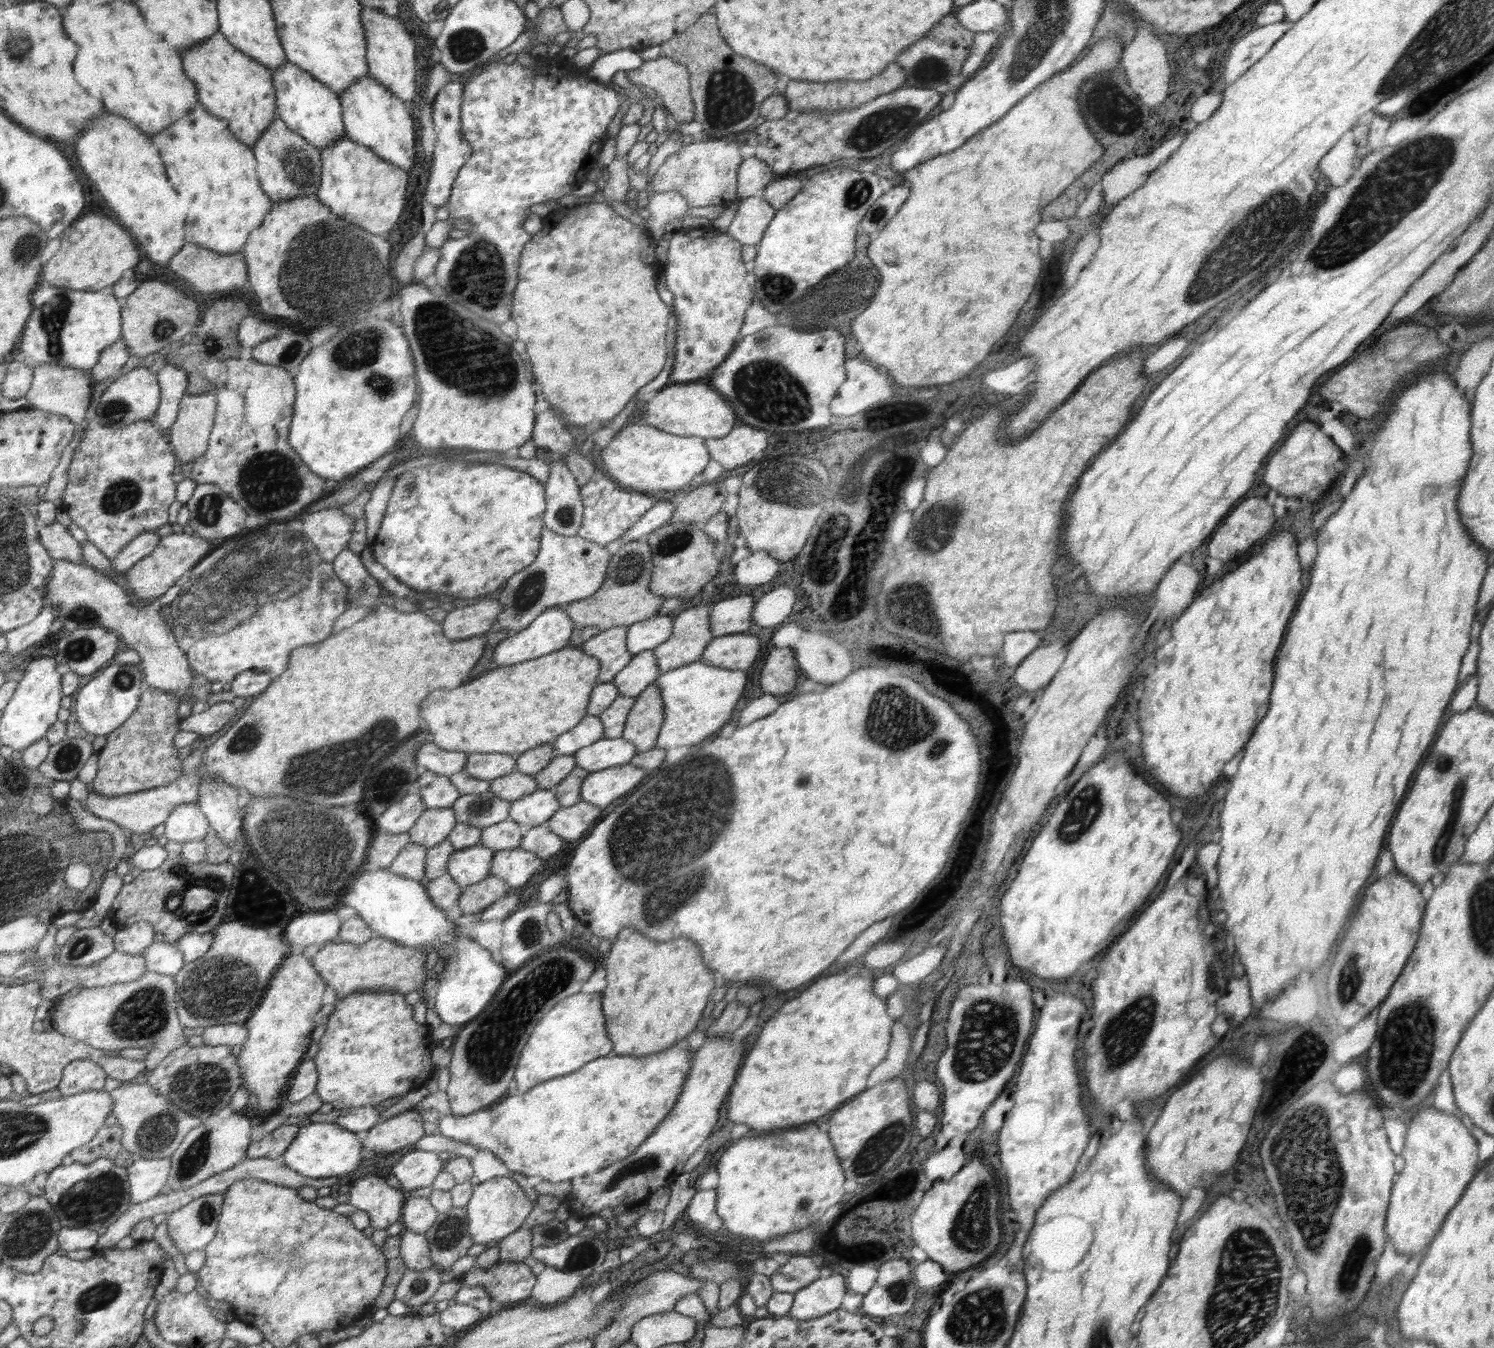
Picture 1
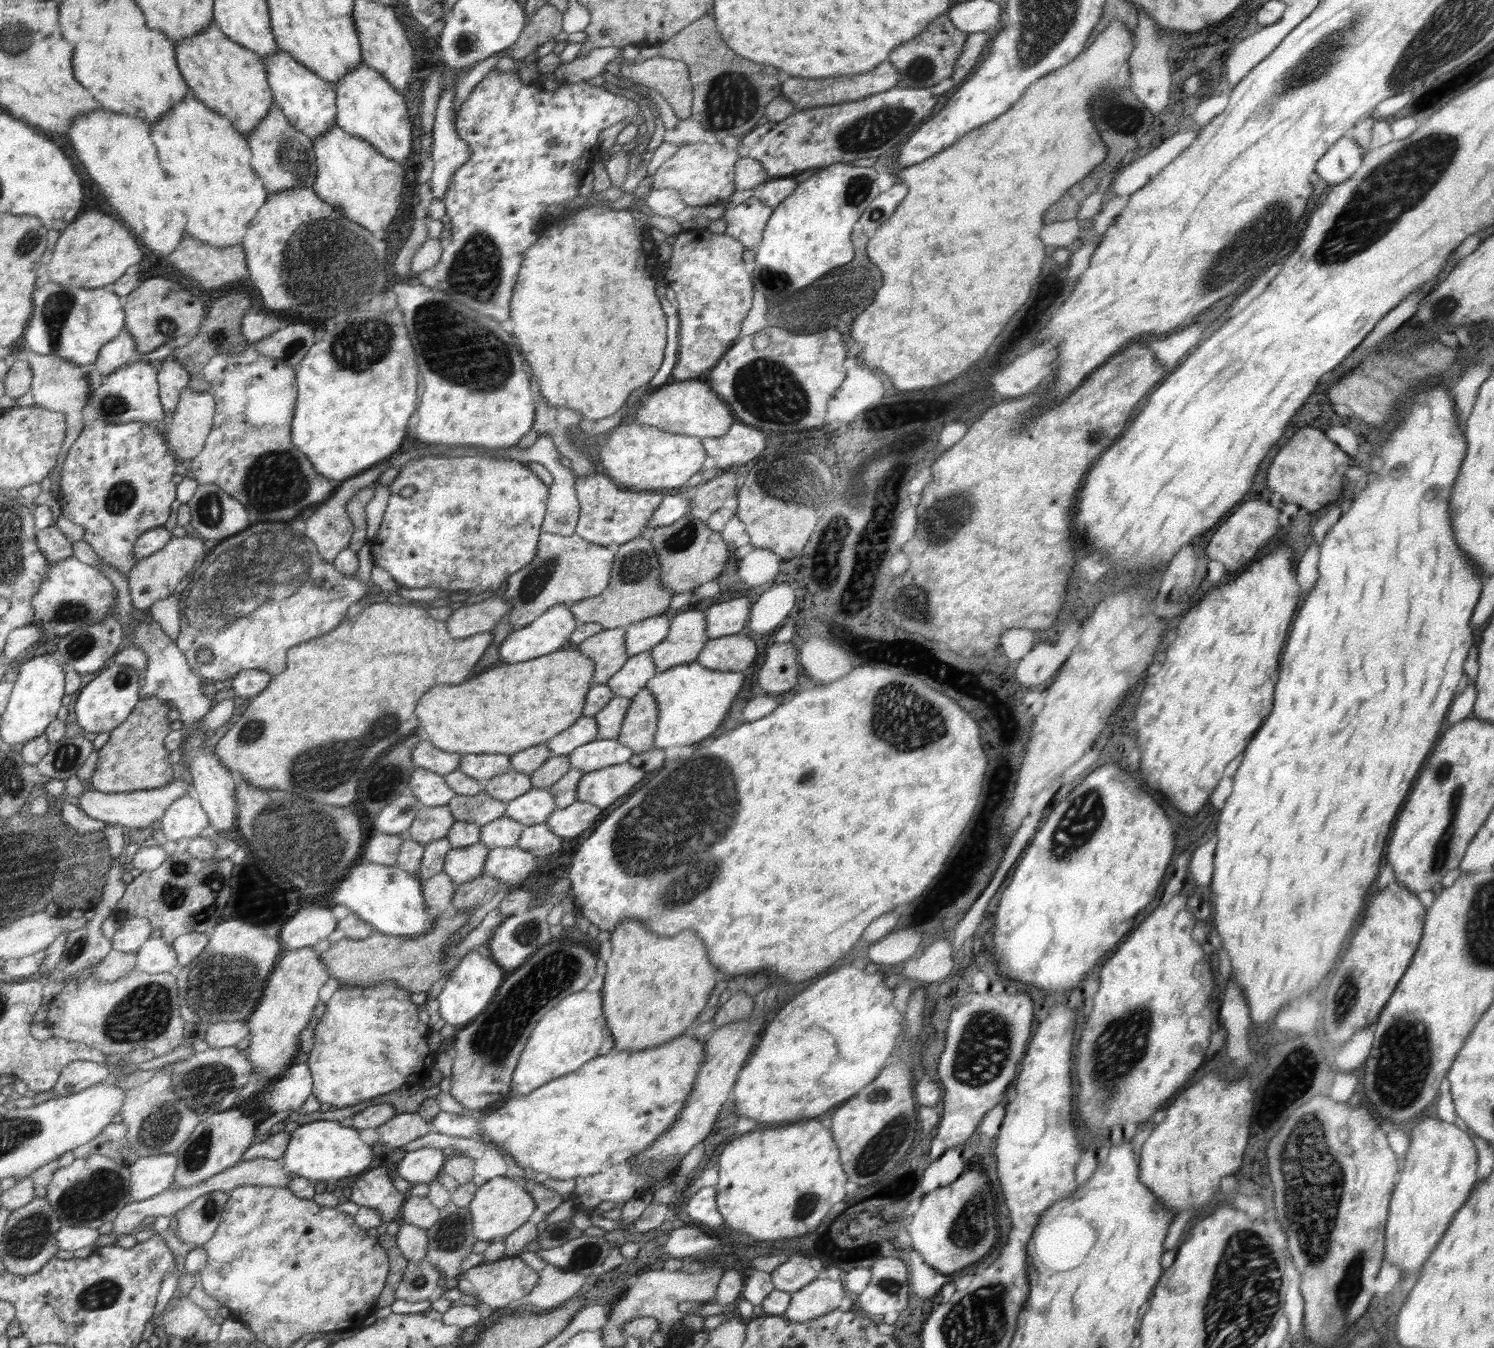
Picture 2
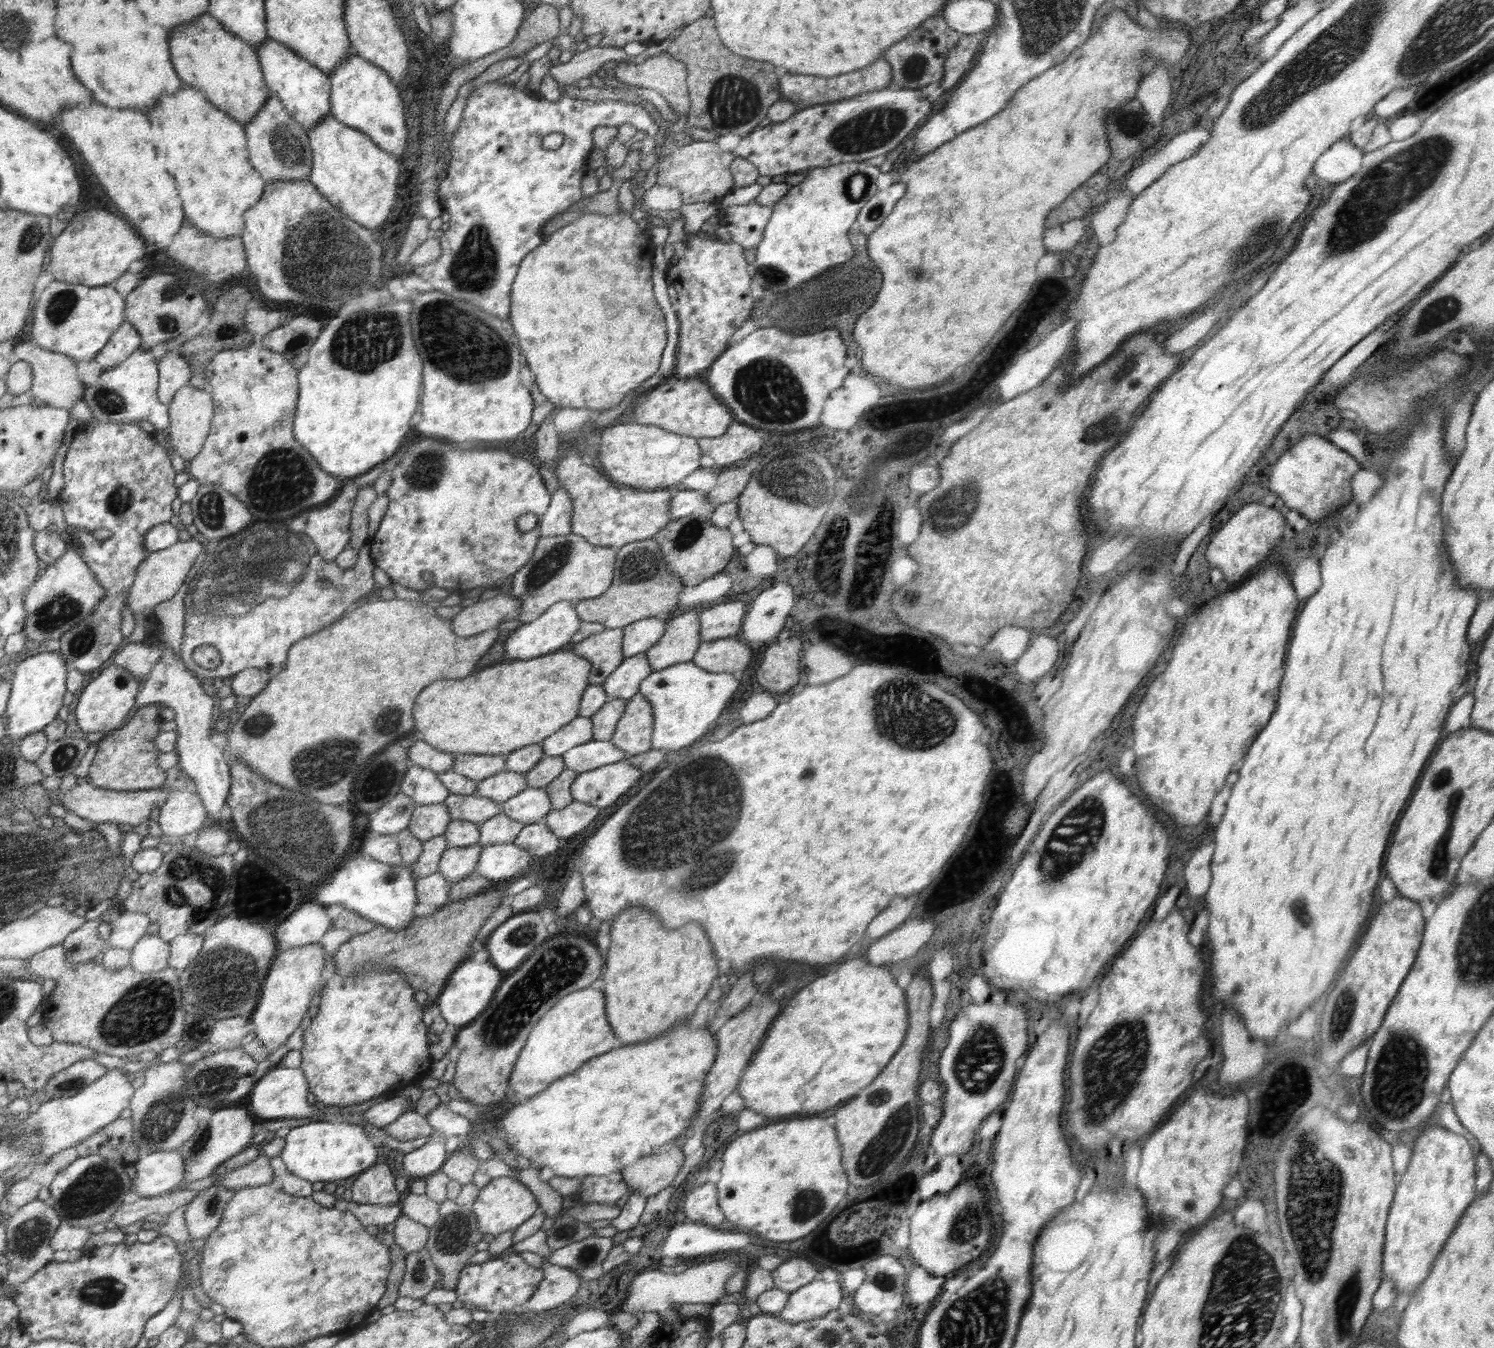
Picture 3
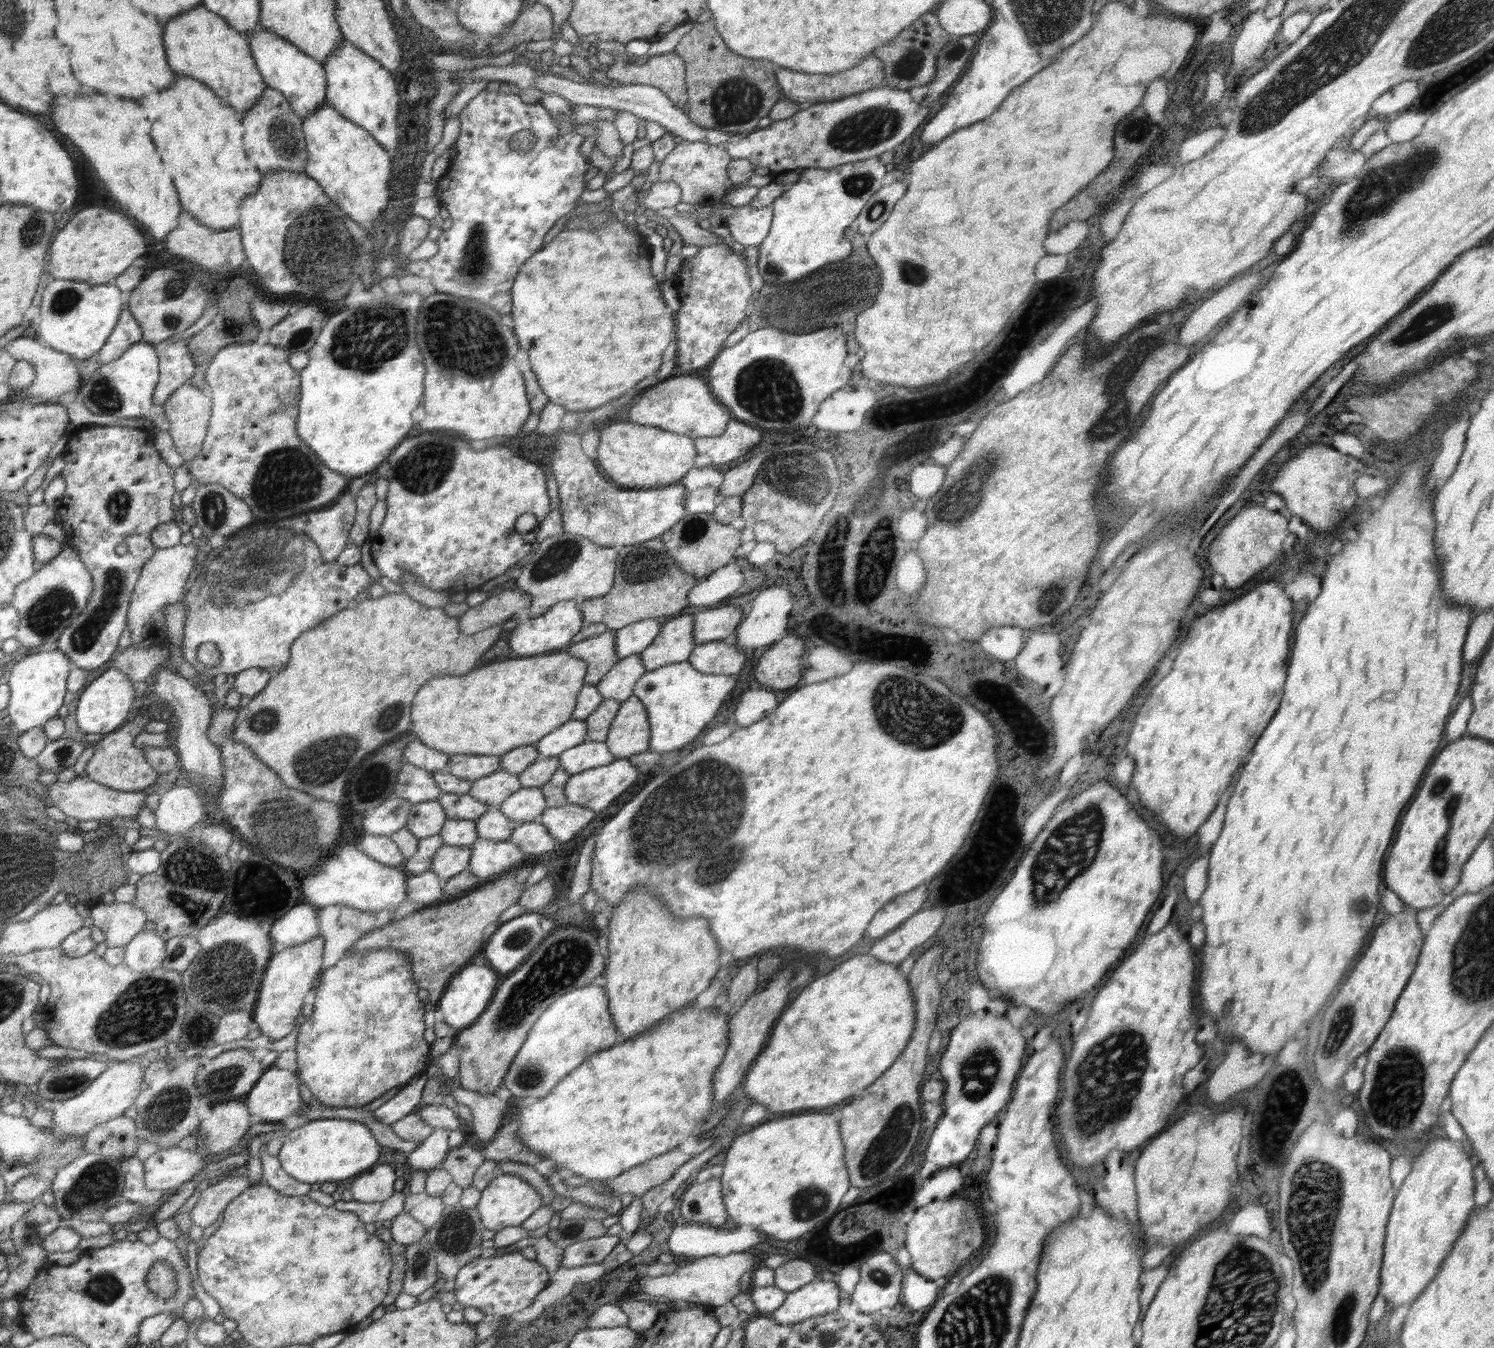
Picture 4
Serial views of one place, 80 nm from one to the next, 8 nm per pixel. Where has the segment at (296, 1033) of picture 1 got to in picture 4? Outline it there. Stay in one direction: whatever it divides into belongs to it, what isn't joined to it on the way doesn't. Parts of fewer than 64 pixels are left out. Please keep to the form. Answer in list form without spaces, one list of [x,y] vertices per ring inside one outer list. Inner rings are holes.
[[[320,934],[308,942],[285,948],[270,960],[270,966],[260,986],[259,1002],[256,1002],[252,1014],[252,1022],[254,1026],[260,1028],[263,1036],[274,1042],[284,1038],[292,1030],[294,1018],[300,1014],[304,996],[314,988],[312,980],[324,969],[320,968],[320,964],[323,964],[325,952],[325,938]]]

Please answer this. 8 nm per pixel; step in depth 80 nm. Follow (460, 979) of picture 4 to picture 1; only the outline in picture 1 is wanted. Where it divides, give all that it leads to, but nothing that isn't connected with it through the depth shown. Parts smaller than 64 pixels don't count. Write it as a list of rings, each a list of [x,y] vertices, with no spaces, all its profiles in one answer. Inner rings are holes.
[[[365,868],[360,878],[352,881],[342,904],[355,908],[357,916],[367,922],[376,937],[397,941],[407,947],[438,948],[439,956],[446,958],[446,963],[442,975],[438,975],[440,986],[430,1005],[442,1023],[453,1027],[454,1024],[470,1023],[488,1006],[490,998],[502,990],[502,982],[508,974],[506,967],[502,963],[498,966],[488,949],[469,935],[454,939],[452,932],[458,923],[448,918],[448,910],[435,905],[424,882],[394,874],[388,869],[370,871]]]

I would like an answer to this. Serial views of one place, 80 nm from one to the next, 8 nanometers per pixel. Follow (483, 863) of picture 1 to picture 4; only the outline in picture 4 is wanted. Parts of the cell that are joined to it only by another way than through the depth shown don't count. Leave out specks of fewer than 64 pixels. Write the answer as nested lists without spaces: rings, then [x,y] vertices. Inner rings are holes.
[[[442,845],[434,853],[431,871],[444,882],[467,868],[471,862],[471,854],[472,849],[469,846]]]

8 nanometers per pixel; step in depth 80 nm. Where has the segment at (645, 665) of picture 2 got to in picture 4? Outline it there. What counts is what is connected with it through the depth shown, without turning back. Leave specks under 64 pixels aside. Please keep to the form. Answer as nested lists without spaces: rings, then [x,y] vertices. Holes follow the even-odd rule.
[[[632,655],[616,662],[595,687],[605,699],[626,701],[634,694],[636,682],[646,672],[647,667],[643,665],[643,659],[639,655]]]

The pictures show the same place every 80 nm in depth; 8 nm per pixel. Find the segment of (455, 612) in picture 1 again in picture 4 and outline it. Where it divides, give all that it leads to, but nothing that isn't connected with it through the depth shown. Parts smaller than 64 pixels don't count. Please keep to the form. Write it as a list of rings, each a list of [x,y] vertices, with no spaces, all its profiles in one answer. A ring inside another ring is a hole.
[[[518,588],[504,590],[479,605],[469,607],[459,617],[459,629],[463,634],[476,634],[492,626],[503,625],[513,616],[522,616],[532,601],[531,594]]]

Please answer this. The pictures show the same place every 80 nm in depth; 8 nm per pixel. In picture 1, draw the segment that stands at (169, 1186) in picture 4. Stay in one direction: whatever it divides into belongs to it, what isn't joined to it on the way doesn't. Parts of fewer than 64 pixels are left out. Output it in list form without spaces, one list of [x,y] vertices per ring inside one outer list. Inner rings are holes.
[[[136,1157],[135,1161],[127,1167],[128,1182],[129,1182],[129,1195],[131,1204],[138,1204],[139,1202],[150,1201],[151,1198],[158,1196],[161,1192],[165,1191],[167,1178],[171,1172],[171,1158],[158,1158],[142,1159]]]

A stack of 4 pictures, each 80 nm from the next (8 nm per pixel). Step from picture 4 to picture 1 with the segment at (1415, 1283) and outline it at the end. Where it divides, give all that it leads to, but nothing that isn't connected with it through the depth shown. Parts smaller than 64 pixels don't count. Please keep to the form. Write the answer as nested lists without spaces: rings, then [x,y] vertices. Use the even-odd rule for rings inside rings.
[[[1433,1107],[1422,1108],[1406,1134],[1404,1150],[1401,1152],[1398,1180],[1393,1184],[1391,1197],[1385,1220],[1385,1233],[1394,1245],[1398,1254],[1419,1256],[1425,1254],[1429,1244],[1434,1240],[1436,1233],[1443,1225],[1448,1213],[1462,1198],[1468,1183],[1477,1172],[1478,1143],[1470,1135],[1469,1124],[1459,1115],[1448,1114]]]

